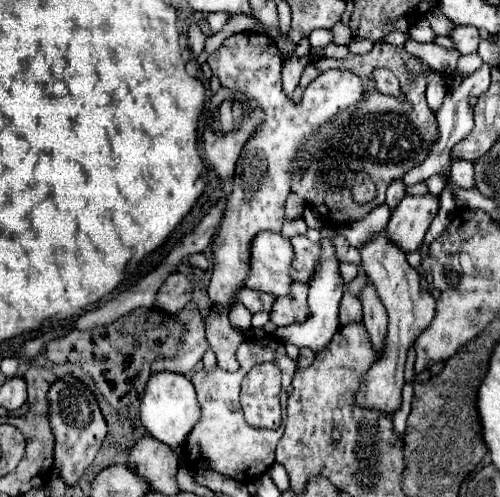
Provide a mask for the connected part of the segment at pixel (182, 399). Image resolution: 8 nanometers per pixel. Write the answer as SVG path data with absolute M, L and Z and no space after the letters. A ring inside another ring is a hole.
M172 372L152 374L146 384L144 396L142 396L140 416L142 416L144 428L150 432L150 436L168 444L180 456L180 464L184 466L182 454L186 448L186 438L188 438L190 430L194 428L196 420L200 420L200 406L198 406L192 382L182 374L172 374Z

